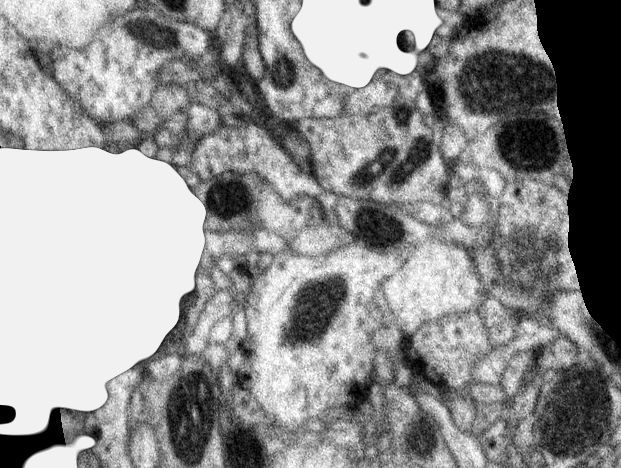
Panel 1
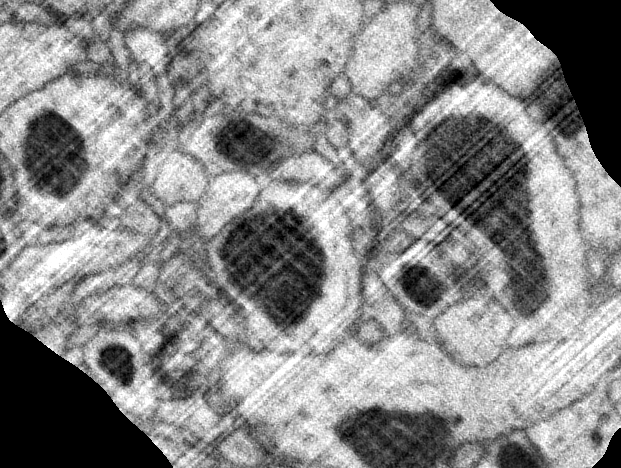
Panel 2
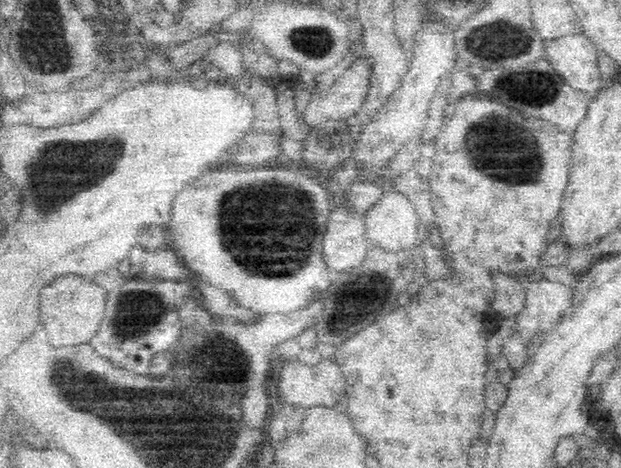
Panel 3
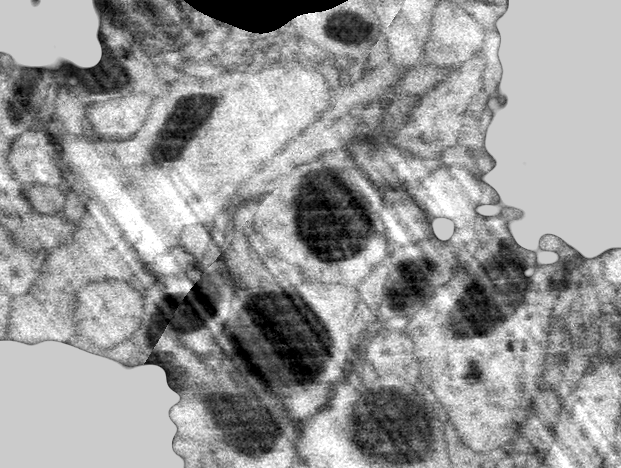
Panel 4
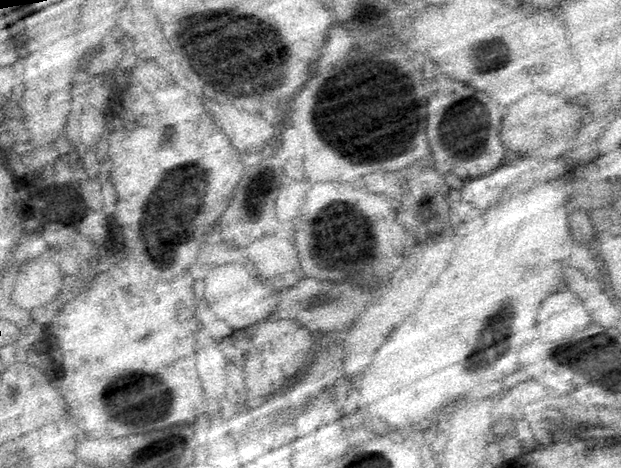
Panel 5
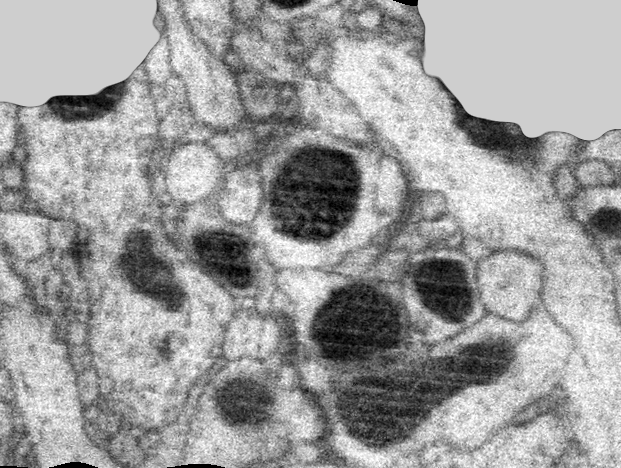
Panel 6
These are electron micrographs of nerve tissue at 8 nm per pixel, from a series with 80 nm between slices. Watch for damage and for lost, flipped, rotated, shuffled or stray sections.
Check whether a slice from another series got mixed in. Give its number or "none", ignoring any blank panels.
1

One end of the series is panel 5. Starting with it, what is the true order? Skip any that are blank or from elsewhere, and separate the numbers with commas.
5, 4, 6, 3, 2

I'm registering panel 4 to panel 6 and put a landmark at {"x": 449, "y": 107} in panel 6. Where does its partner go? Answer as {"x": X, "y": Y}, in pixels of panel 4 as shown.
{"x": 189, "y": 140}

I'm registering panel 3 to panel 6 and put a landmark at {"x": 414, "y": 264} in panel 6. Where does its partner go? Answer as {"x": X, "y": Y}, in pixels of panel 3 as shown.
{"x": 159, "y": 297}

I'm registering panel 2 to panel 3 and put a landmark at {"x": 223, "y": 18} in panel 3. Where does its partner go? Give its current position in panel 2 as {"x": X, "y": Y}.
{"x": 170, "y": 447}

